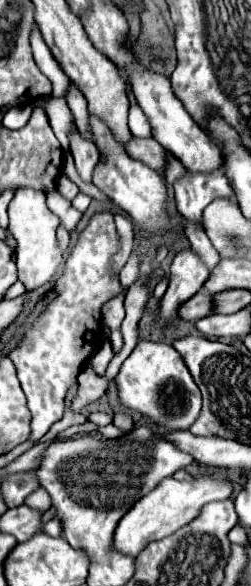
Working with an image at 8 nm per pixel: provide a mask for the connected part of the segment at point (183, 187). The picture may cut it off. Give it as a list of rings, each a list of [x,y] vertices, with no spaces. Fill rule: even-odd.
[[[185,172],[177,184],[173,184],[177,210],[191,222],[201,224],[203,208],[215,198],[231,198],[235,194],[223,172]]]

